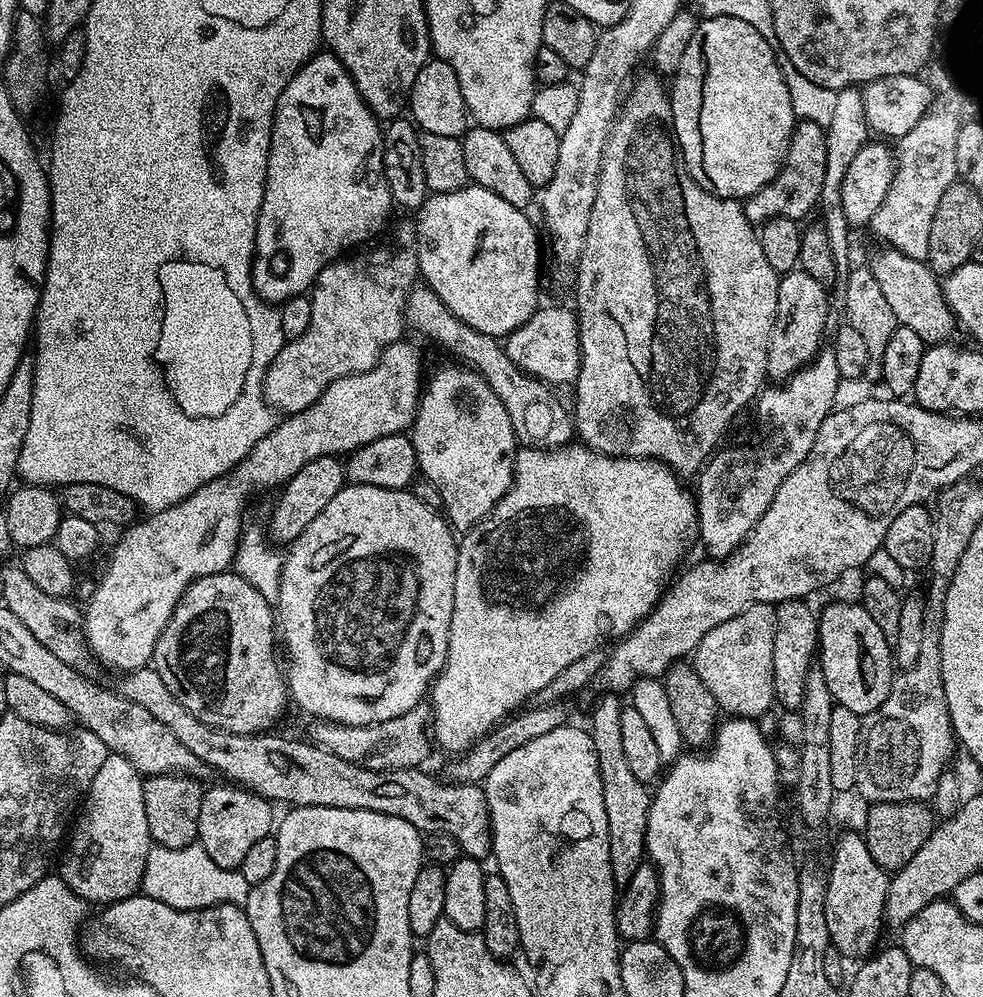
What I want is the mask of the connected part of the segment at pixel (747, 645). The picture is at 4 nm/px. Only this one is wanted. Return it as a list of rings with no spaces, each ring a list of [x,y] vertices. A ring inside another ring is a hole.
[[[751,604],[742,614],[714,626],[702,642],[698,642],[695,652],[690,657],[692,668],[706,682],[706,690],[714,694],[717,709],[724,708],[736,718],[760,718],[760,715],[774,704],[774,618],[775,607],[771,604]]]

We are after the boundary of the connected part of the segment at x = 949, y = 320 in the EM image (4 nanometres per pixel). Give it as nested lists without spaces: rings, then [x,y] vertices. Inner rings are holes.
[[[884,246],[881,249],[881,252],[873,254],[870,267],[874,274],[874,279],[878,281],[878,287],[882,289],[882,295],[886,297],[886,303],[890,305],[890,310],[894,310],[894,318],[897,325],[914,330],[914,334],[918,334],[918,338],[922,338],[925,345],[928,346],[951,341],[953,339],[952,331],[957,331],[958,325],[956,317],[948,309],[948,303],[944,300],[942,284],[936,273],[928,267],[925,261],[910,258],[898,251],[897,248]]]

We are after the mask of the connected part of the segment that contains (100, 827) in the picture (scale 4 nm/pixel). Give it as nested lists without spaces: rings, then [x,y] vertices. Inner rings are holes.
[[[109,754],[98,774],[94,774],[94,782],[90,782],[78,812],[78,823],[63,853],[64,861],[63,856],[59,861],[58,875],[89,905],[107,906],[137,895],[152,847],[154,841],[146,822],[144,780],[126,758]]]

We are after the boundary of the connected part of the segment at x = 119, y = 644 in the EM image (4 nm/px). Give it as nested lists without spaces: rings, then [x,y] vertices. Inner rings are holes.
[[[404,343],[390,345],[370,370],[335,380],[306,410],[285,415],[270,430],[270,434],[266,434],[266,438],[259,440],[254,450],[250,450],[250,454],[242,458],[242,462],[238,462],[231,472],[221,476],[219,480],[206,482],[182,502],[161,512],[145,515],[145,520],[137,519],[121,531],[124,533],[112,552],[108,569],[105,570],[104,577],[99,577],[94,594],[88,599],[82,612],[84,639],[88,641],[91,655],[95,659],[97,656],[106,667],[117,668],[117,673],[120,674],[143,668],[151,661],[154,646],[162,630],[166,630],[166,622],[170,622],[174,606],[178,606],[185,590],[198,578],[227,572],[233,567],[236,548],[240,545],[240,533],[246,524],[244,511],[256,488],[279,489],[290,478],[294,478],[294,474],[298,474],[298,470],[302,470],[306,462],[314,462],[314,458],[339,457],[383,436],[399,436],[411,429],[422,391],[422,376],[420,380],[419,350],[412,344]]]

